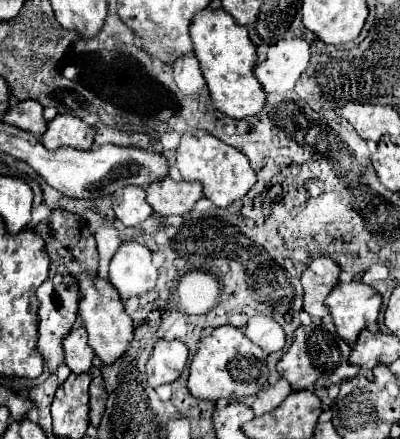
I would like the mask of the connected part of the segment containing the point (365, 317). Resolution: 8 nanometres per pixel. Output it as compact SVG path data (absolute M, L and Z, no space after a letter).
M352 280L348 284L338 282L324 302L334 318L336 332L346 342L356 342L364 328L376 324L382 296L368 284Z

